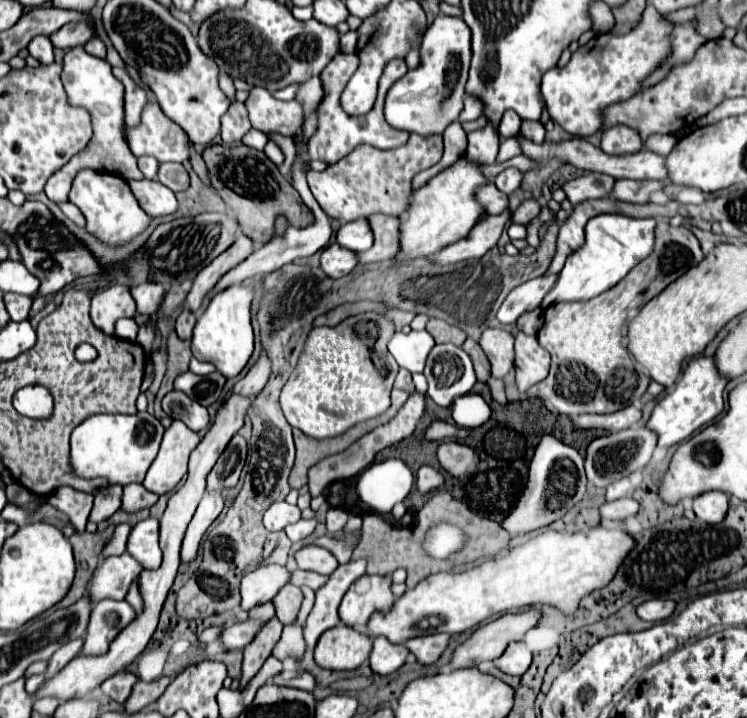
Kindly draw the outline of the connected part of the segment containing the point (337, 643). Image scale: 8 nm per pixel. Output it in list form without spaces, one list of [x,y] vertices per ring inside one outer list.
[[[339,624],[321,634],[315,648],[315,662],[327,670],[355,670],[371,654],[371,638]]]

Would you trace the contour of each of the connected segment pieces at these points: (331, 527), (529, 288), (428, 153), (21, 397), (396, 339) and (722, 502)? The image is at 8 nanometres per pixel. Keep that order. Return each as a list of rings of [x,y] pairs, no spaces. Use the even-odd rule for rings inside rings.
[[[329,508],[327,510],[327,530],[331,534],[341,530],[347,524],[347,518],[349,518],[349,514],[345,510],[341,510],[341,508]]]
[[[557,274],[551,276],[539,276],[535,280],[525,282],[523,286],[517,286],[509,296],[507,302],[501,304],[497,312],[497,320],[501,324],[515,324],[517,318],[525,312],[533,312],[537,306],[541,306],[547,292],[551,292],[551,286],[555,286]]]
[[[411,134],[409,142],[395,150],[375,150],[371,146],[359,146],[341,162],[331,164],[325,172],[309,172],[307,182],[319,206],[341,224],[369,218],[371,214],[401,216],[403,212],[407,212],[407,204],[411,204],[415,174],[435,166],[441,156],[441,136],[421,138],[417,134]]]
[[[43,386],[21,388],[13,397],[14,408],[32,419],[47,419],[53,412],[53,398]]]
[[[395,332],[395,336],[389,340],[389,352],[397,360],[399,366],[407,368],[409,372],[423,372],[427,356],[431,348],[435,346],[429,332],[415,332],[403,336],[403,332]]]
[[[719,490],[703,492],[693,500],[693,512],[707,524],[723,522],[727,510],[729,510],[729,496]]]

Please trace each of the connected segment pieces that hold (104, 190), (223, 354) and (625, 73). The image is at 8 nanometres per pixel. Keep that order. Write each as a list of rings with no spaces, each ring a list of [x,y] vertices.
[[[91,168],[79,170],[69,192],[69,202],[73,202],[83,212],[87,220],[87,232],[105,246],[125,246],[143,234],[151,224],[151,216],[141,210],[139,202],[131,194],[127,180],[109,172],[97,172]]]
[[[235,284],[225,288],[223,292],[215,294],[205,312],[199,316],[195,330],[193,330],[193,340],[191,340],[191,350],[197,360],[211,362],[215,368],[225,376],[233,378],[237,376],[249,362],[253,348],[255,348],[255,334],[251,326],[251,302],[253,302],[255,290],[251,286]]]
[[[647,6],[641,20],[637,22],[637,26],[627,32],[627,34],[597,34],[595,38],[591,38],[585,46],[579,46],[577,52],[573,52],[571,60],[567,66],[559,68],[551,68],[545,72],[543,80],[541,80],[541,94],[545,96],[545,104],[549,110],[549,116],[561,126],[565,128],[569,134],[579,136],[579,138],[587,138],[591,134],[595,134],[597,130],[603,128],[603,112],[623,100],[633,98],[635,94],[641,92],[643,88],[643,80],[647,80],[649,74],[655,72],[655,68],[659,68],[669,56],[671,56],[671,34],[673,34],[673,22],[669,22],[665,16],[661,16],[655,6]]]

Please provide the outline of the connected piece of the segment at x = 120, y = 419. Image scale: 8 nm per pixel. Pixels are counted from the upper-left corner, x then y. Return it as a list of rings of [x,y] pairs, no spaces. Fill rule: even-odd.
[[[137,412],[133,416],[125,414],[95,414],[81,422],[73,434],[71,434],[71,466],[77,476],[83,478],[97,478],[103,476],[109,480],[109,484],[131,484],[131,482],[143,482],[151,462],[155,460],[155,454],[159,450],[161,438],[163,438],[163,424],[149,412]]]

